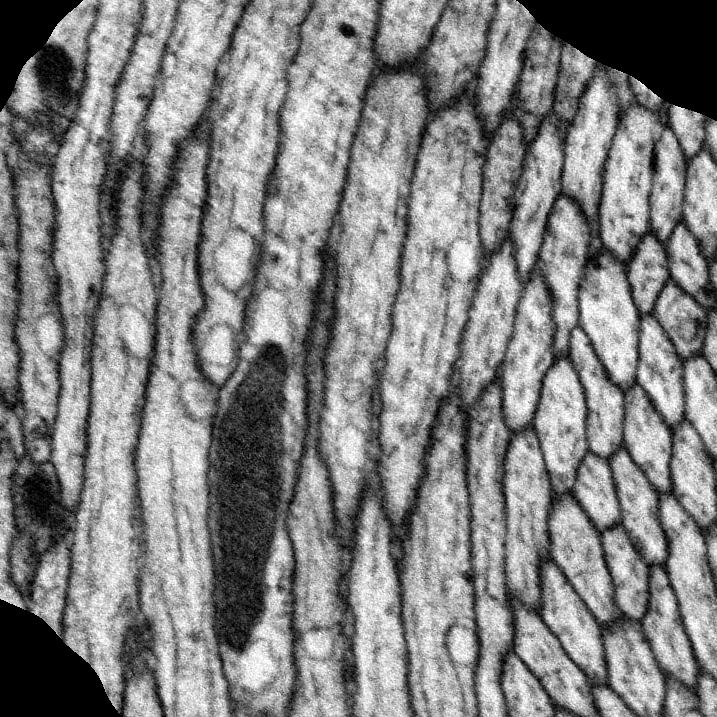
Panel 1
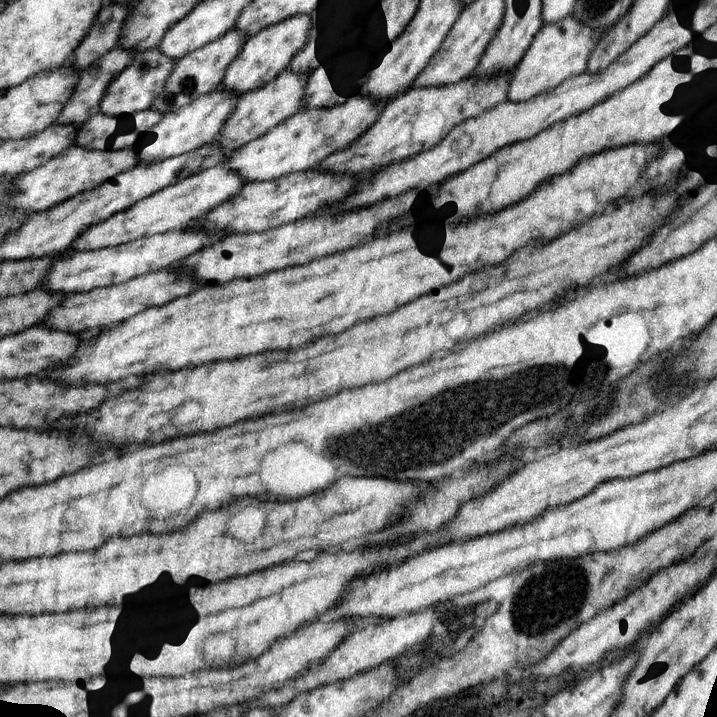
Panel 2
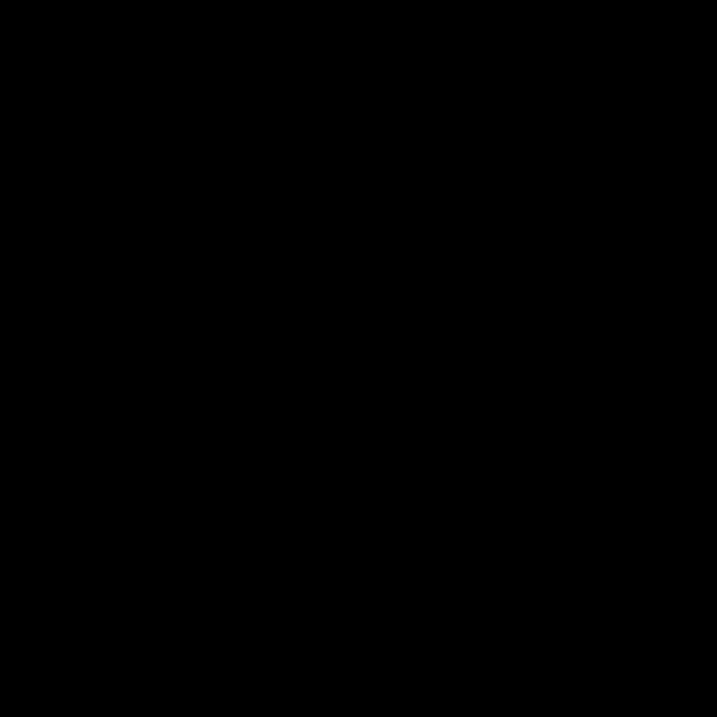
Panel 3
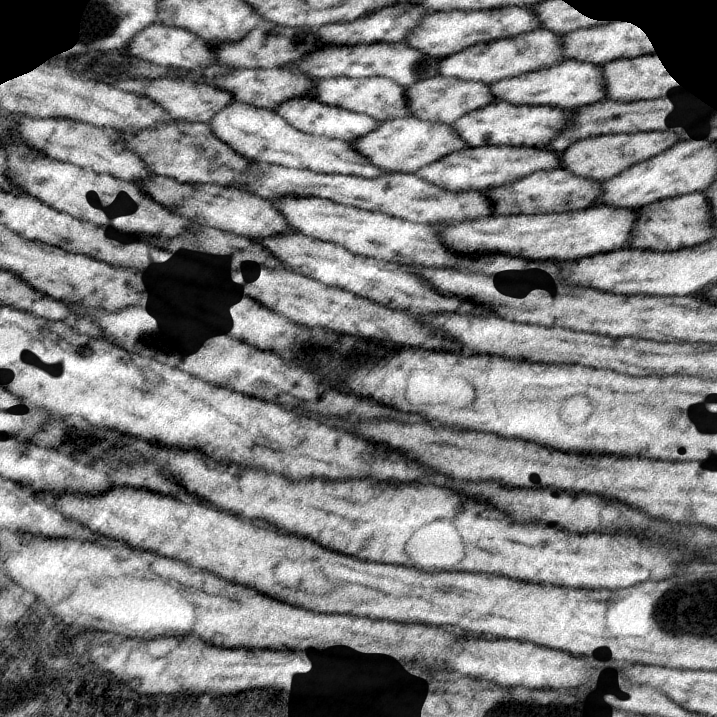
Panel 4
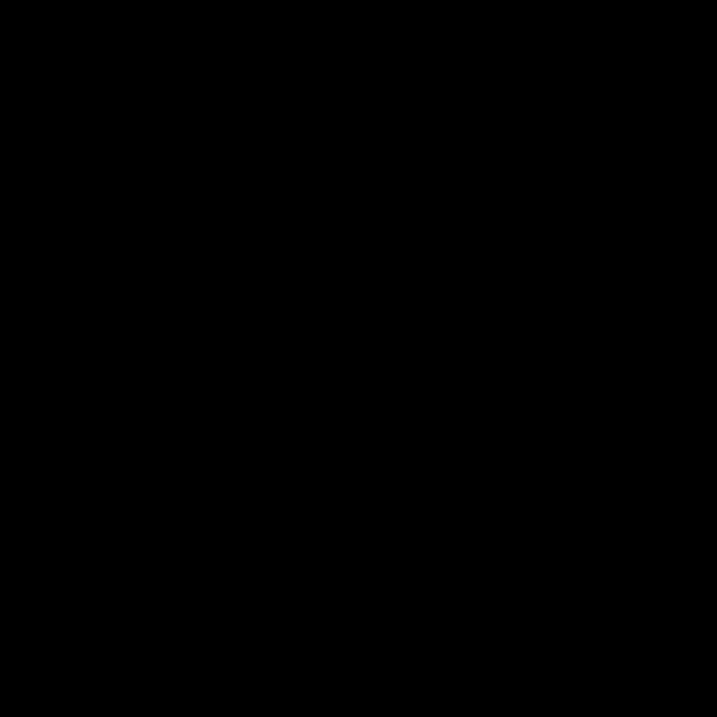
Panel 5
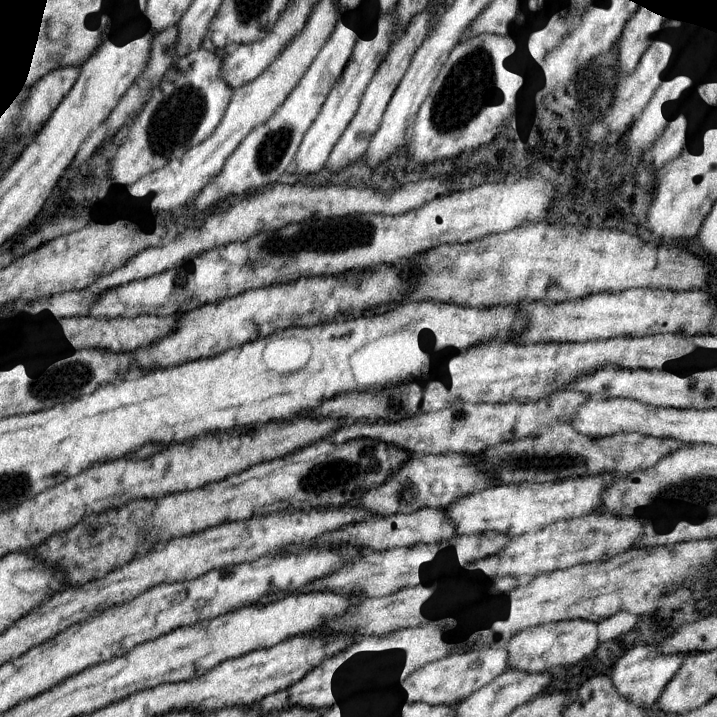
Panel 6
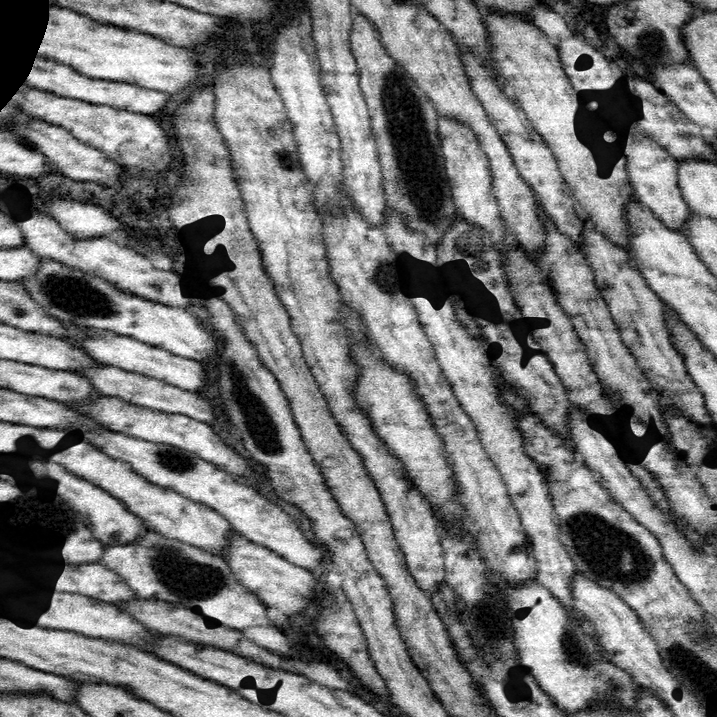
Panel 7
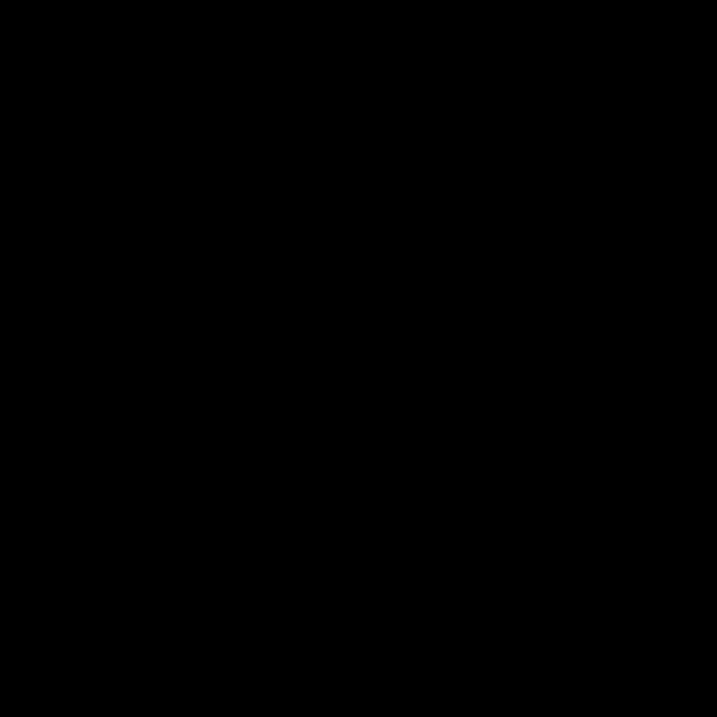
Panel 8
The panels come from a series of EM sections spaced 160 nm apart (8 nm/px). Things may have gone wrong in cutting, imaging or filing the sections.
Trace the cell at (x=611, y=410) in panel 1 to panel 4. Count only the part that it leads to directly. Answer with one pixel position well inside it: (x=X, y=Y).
(x=481, y=168)

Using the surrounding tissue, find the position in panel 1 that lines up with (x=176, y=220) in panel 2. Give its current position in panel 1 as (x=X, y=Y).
(x=541, y=323)

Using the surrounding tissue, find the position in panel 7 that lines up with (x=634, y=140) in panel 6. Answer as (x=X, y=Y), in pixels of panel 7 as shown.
(x=68, y=113)

